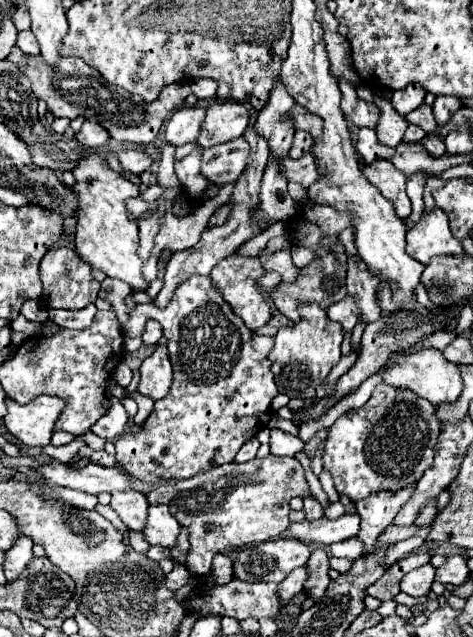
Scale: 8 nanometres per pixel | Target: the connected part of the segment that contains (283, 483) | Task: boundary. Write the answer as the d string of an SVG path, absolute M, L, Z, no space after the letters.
M252 458L250 462L214 466L210 472L198 474L180 482L166 482L148 490L150 504L166 504L176 520L190 530L190 550L186 556L186 568L204 576L210 572L212 558L232 548L246 544L258 544L278 538L288 528L290 500L294 496L310 496L304 468L296 458Z

